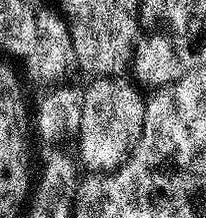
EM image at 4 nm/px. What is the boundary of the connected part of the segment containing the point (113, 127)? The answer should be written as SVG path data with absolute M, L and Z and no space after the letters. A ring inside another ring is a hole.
M95 77L83 91L83 112L77 132L77 156L88 172L116 171L129 158L141 137L147 108L144 92L138 86L130 82L122 83L121 80L119 77Z

